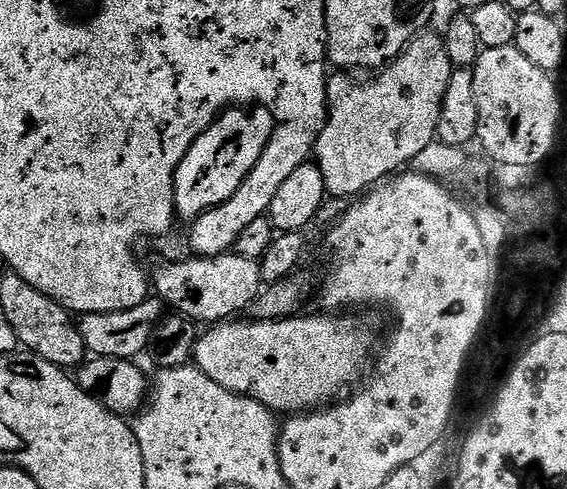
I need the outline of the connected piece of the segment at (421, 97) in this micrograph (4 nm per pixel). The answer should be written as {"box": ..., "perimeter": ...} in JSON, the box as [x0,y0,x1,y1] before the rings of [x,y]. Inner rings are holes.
{"box":[313,32,452,198],"perimeter":[[[424,32],[419,34],[405,49],[403,49],[394,60],[388,62],[374,75],[372,82],[354,82],[352,75],[347,72],[335,72],[327,79],[327,123],[315,145],[313,151],[313,161],[315,165],[321,168],[321,176],[325,176],[325,188],[328,195],[334,198],[347,198],[362,195],[371,189],[372,186],[378,186],[385,178],[390,178],[402,171],[404,168],[410,167],[414,163],[417,152],[424,150],[429,143],[436,141],[439,133],[439,121],[441,120],[441,112],[443,111],[443,101],[445,100],[445,92],[449,88],[449,80],[451,79],[452,64],[449,60],[449,52],[445,52],[445,44],[443,43],[442,33]]]}

